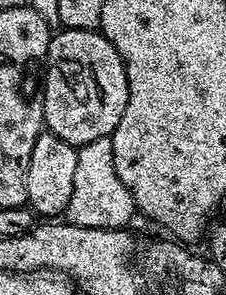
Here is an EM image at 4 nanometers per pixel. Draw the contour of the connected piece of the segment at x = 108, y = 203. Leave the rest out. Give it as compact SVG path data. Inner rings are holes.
M102 137L80 146L76 170L73 171L73 190L63 214L66 222L90 229L122 229L129 225L136 211L131 192L117 178L111 138Z

